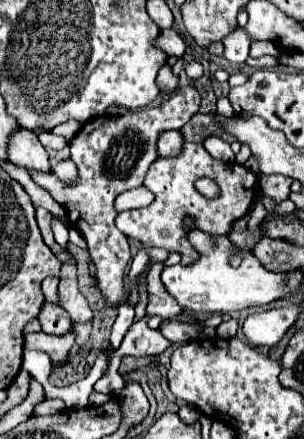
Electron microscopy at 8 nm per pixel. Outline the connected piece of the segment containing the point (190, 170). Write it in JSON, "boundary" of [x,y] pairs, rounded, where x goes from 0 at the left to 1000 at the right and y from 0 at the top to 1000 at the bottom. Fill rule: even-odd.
{"boundary":[[[605,323],[599,342],[572,360],[520,360],[474,410],[474,424],[513,442],[513,456],[454,478],[414,478],[395,483],[382,497],[388,524],[401,524],[414,538],[454,547],[461,556],[500,565],[539,565],[553,574],[586,574],[599,583],[599,601],[625,601],[651,588],[651,569],[625,560],[618,547],[618,519],[605,515],[605,497],[638,497],[651,524],[691,533],[691,538],[730,538],[763,524],[763,506],[803,497],[822,483],[822,469],[849,437],[849,410],[842,396],[829,396],[816,383],[776,374],[776,369],[724,369],[697,360],[664,328]],[[658,401],[691,401],[717,415],[730,442],[704,456],[678,456],[638,433],[638,415]]]}

